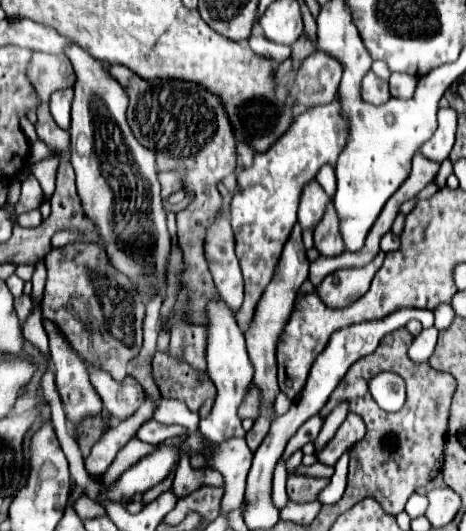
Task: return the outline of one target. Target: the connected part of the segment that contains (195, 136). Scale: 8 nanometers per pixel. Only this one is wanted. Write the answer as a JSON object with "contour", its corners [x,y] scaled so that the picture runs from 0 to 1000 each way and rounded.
{"contour":[[[240,121],[232,136],[262,158],[275,177],[270,226],[292,264],[335,290],[339,320],[395,320],[395,362],[412,365],[412,380],[378,399],[382,418],[382,463],[391,471],[395,508],[386,516],[386,539],[403,557],[399,606],[438,610],[438,580],[446,565],[468,561],[468,546],[455,531],[446,493],[438,486],[438,441],[451,414],[476,392],[476,369],[464,347],[506,320],[506,260],[481,196],[472,185],[438,162],[399,151],[309,151],[270,124]]]}

